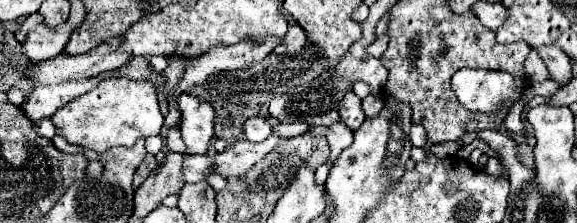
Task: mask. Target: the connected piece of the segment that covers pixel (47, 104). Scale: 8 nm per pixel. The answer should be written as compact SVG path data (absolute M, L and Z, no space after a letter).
M93 77L93 79L77 79L77 81L65 81L65 83L35 87L29 93L27 101L21 105L21 109L31 123L37 123L41 119L51 117L55 111L59 111L65 103L73 101L75 97L89 93L99 83L101 81Z

